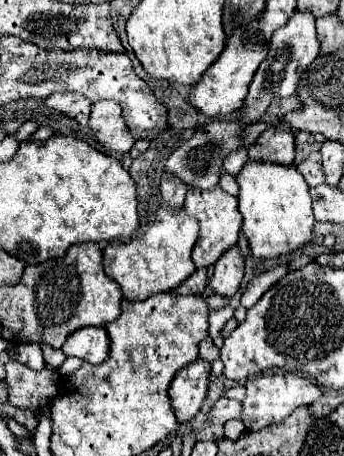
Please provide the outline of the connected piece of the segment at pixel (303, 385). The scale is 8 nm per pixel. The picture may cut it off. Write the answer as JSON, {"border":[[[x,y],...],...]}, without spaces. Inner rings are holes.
{"border":[[[265,373],[255,379],[249,379],[245,383],[245,397],[241,401],[243,405],[243,425],[251,431],[259,431],[271,423],[277,423],[285,417],[289,417],[297,407],[307,407],[315,403],[323,393],[321,389],[307,377],[303,375],[293,375],[293,373]]]}

